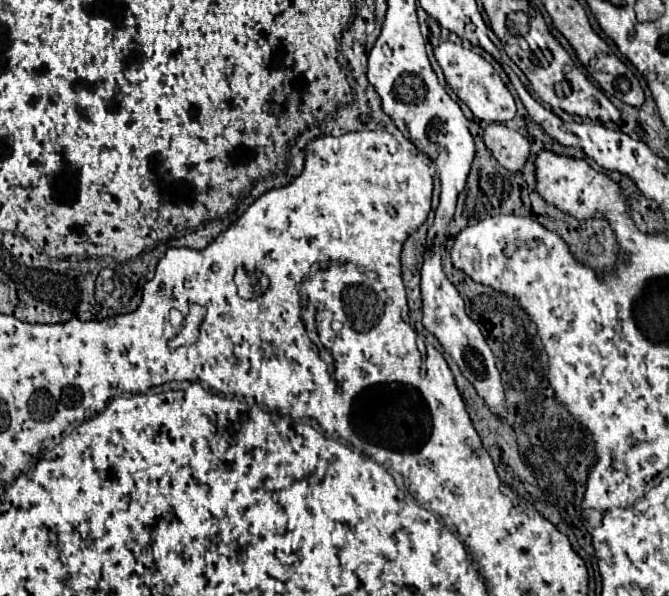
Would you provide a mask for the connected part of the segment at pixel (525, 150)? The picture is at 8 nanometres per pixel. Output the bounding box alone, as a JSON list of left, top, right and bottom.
[483,124,531,172]

